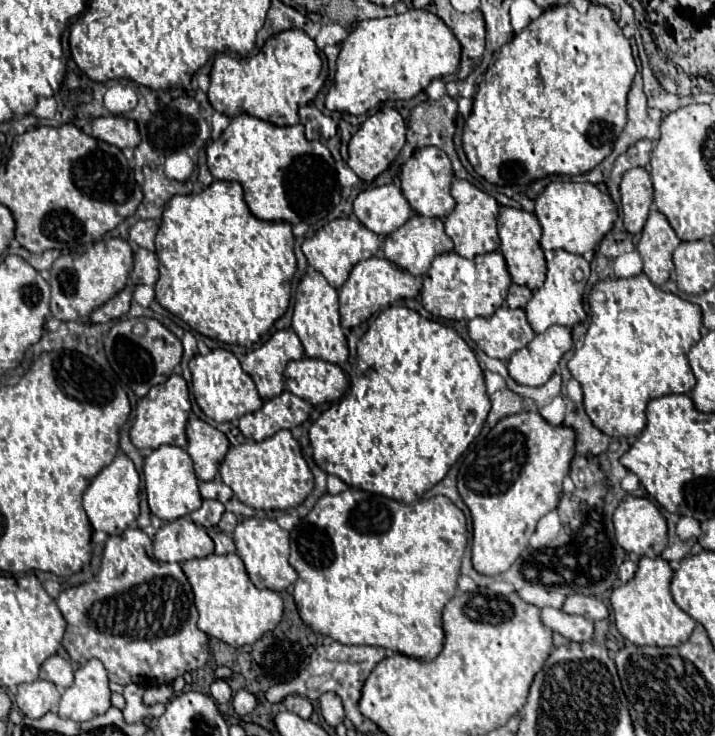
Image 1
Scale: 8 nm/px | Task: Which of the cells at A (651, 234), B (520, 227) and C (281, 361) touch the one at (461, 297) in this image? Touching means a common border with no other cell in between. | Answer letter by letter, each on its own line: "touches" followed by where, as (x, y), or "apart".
A: apart
B: touches (506, 265)
C: apart

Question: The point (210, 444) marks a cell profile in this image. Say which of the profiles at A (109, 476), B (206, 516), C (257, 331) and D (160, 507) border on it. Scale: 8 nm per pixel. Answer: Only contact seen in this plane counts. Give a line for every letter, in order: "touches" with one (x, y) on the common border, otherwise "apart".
A: apart
B: apart
C: apart
D: touches (192, 463)

